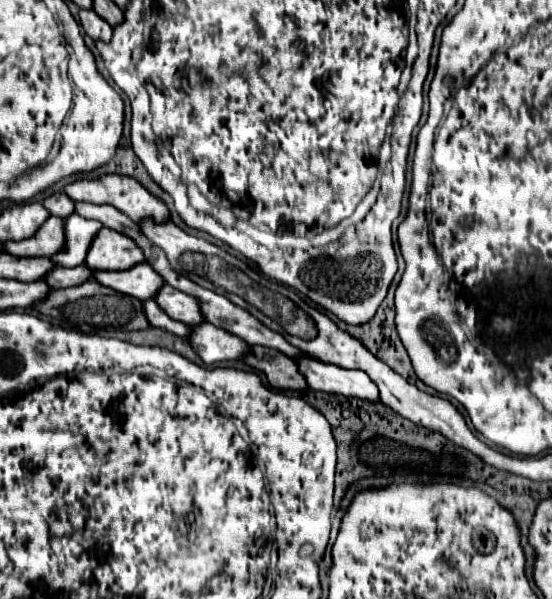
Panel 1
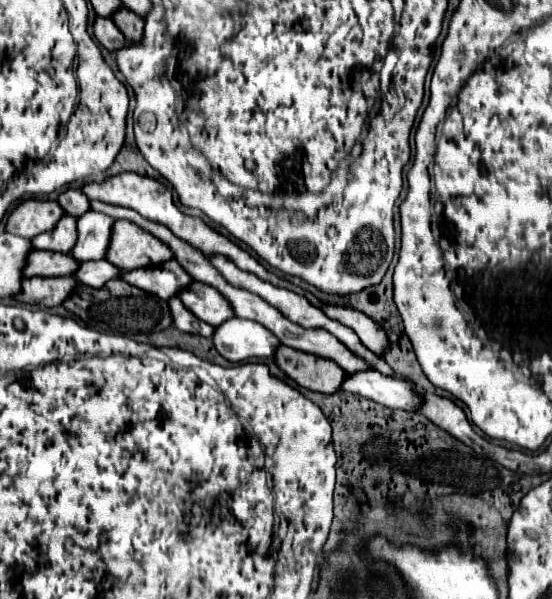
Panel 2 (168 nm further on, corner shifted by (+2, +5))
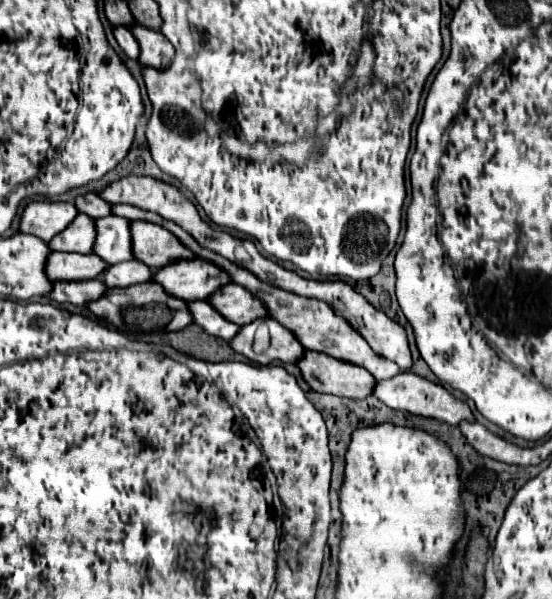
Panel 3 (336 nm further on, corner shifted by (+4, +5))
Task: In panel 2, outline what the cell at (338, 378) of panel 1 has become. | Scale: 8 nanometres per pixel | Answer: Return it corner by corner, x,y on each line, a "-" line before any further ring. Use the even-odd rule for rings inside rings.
376,370
348,374
342,382
342,390
370,398
386,408
400,408
408,412
414,412
414,408
420,404
420,398
410,394
412,384
408,380
384,378

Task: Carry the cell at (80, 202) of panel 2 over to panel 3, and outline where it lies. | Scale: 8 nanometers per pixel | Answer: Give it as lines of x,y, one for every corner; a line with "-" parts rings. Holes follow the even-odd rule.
90,192
90,194
84,194
84,196
78,196
74,200
74,204
78,206
78,210
82,214
88,214
90,218
102,218
102,216
108,216
112,212
112,204
102,200
98,194

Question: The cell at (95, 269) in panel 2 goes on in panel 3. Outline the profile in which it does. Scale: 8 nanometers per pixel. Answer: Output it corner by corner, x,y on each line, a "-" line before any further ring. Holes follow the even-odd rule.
138,260
114,264
110,266
110,270
106,270
106,274
102,274
108,288
128,288
132,284
144,284
150,282
152,276
154,272

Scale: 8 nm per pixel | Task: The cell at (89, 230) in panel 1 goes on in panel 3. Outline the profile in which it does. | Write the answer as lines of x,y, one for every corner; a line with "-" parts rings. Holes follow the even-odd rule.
110,214
106,218
98,218
96,222
98,222
98,242
94,244
94,254
102,256
102,260
108,264
134,260
130,220

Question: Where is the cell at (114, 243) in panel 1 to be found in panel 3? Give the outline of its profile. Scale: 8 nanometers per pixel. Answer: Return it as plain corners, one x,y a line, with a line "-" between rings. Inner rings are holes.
132,222
134,234
134,256
144,262
152,270
164,268
178,260
196,258
192,250
188,250
172,232
152,222

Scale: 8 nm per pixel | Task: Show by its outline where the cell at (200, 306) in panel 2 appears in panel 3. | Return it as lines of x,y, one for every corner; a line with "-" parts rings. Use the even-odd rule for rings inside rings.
240,284
224,286
208,302
214,304
214,308
218,308
222,312
222,316
226,316
230,322
240,324
240,326
250,324
258,318
268,318
268,310
266,310
264,302
260,298
256,298
254,294
250,294

